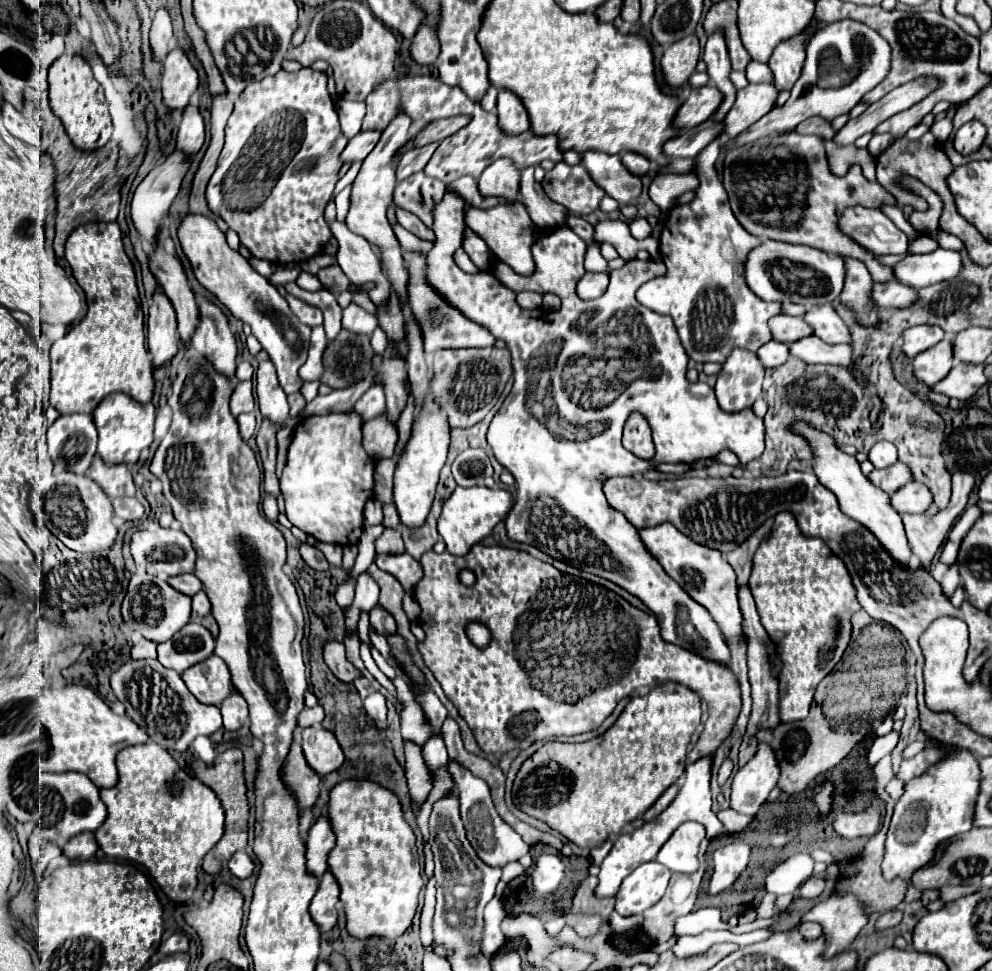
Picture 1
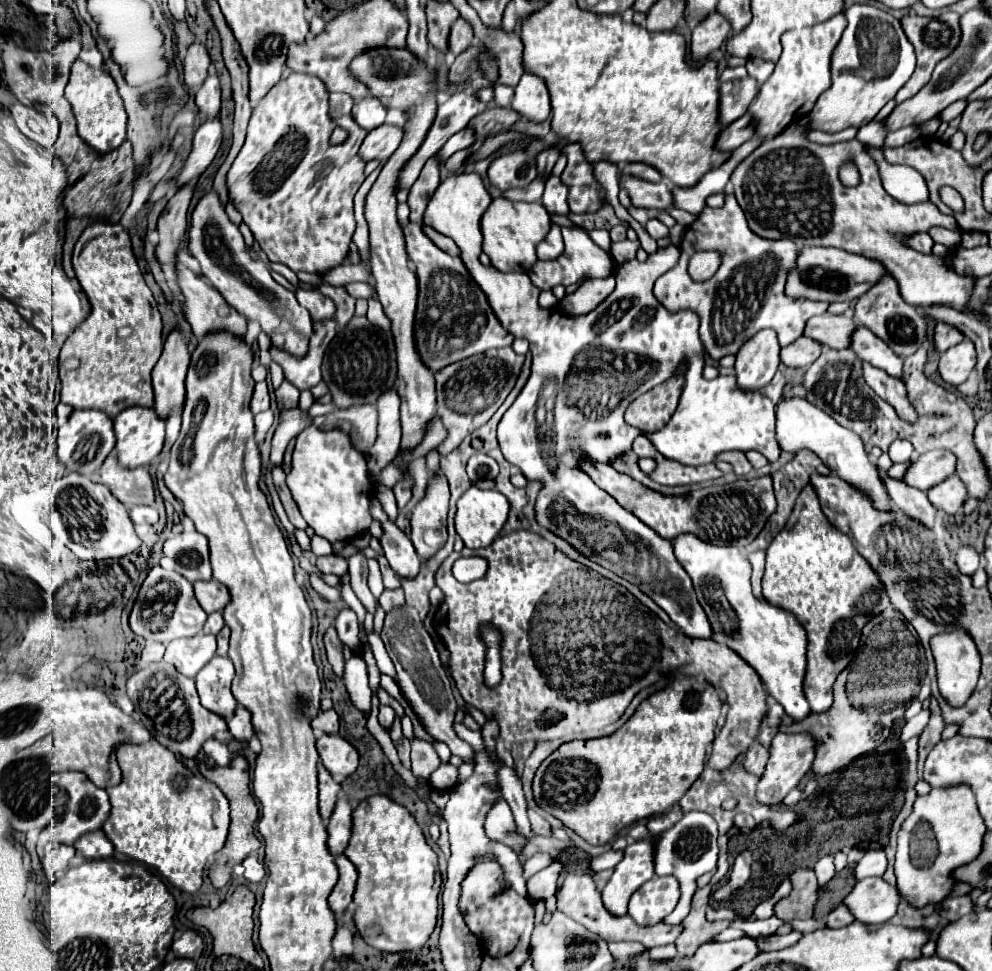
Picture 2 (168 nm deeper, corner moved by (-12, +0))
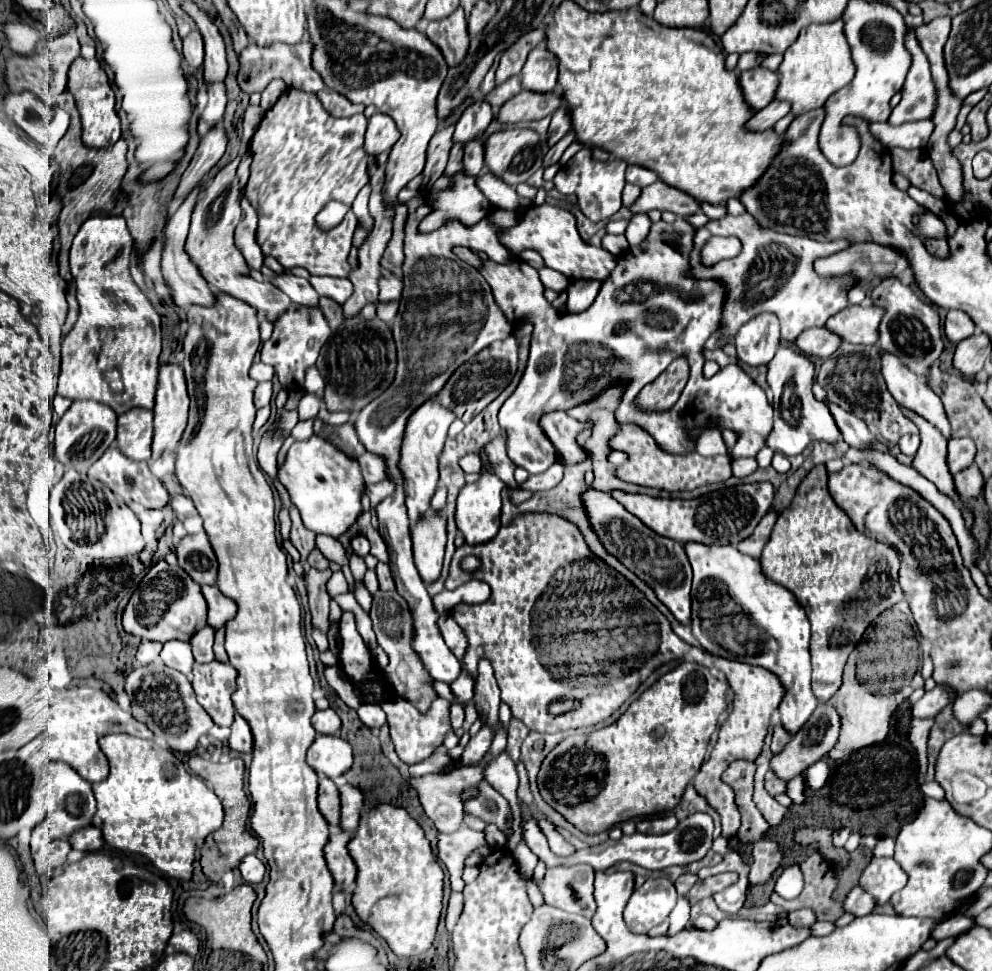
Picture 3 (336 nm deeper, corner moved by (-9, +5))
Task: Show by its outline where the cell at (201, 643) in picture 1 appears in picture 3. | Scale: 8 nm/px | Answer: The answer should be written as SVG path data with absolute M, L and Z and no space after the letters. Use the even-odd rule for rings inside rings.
M172 640L172 642L164 644L160 656L162 656L162 662L168 668L174 668L174 670L178 670L178 672L182 672L186 676L192 672L194 658L192 658L192 650L190 650L190 644L188 642Z

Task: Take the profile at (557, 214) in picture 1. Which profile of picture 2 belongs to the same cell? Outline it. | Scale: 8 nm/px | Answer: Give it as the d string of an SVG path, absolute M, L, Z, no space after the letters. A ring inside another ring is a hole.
M553 145L551 149L545 149L545 151L541 151L541 153L537 155L537 171L539 171L539 175L541 175L543 179L547 179L547 177L551 175L551 169L553 169L553 165L555 165L557 159L559 159L559 149L557 149L557 145Z

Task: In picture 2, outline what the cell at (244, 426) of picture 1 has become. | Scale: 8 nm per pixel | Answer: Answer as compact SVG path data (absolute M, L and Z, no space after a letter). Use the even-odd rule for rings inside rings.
M263 411L255 415L255 440L258 444L263 443L265 434L273 423L273 411Z

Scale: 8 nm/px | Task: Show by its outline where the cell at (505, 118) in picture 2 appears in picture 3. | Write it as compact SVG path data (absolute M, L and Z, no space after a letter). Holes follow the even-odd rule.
M522 90L516 98L508 100L500 108L500 122L530 122L530 120L542 120L550 114L554 114L564 104L564 98L558 92L530 92Z

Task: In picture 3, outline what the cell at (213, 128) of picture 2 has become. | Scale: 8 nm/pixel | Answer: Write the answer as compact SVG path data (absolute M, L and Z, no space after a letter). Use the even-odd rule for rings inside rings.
M224 82L208 84L208 104L206 104L202 118L206 122L210 122L210 126L216 126L220 122L220 118L224 116L224 108L226 108L226 86L224 86Z

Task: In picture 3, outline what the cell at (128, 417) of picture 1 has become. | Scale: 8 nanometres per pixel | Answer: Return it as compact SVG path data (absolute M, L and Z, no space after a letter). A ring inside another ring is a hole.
M128 410L118 416L118 446L128 458L148 460L152 454L152 412L150 410Z

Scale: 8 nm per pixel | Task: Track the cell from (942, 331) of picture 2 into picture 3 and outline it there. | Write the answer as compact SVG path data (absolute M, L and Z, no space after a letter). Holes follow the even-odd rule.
M950 310L944 322L944 332L948 336L948 340L952 342L962 342L964 338L968 338L970 334L974 334L976 324L972 322L972 318L968 314L964 314L962 310Z

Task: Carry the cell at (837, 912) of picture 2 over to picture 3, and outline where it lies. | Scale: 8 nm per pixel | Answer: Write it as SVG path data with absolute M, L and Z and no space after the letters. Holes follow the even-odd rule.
M856 886L850 890L848 898L844 900L844 908L846 908L846 912L850 912L854 916L866 916L876 908L874 902L876 900L870 894L866 894L864 890L860 890L860 886Z

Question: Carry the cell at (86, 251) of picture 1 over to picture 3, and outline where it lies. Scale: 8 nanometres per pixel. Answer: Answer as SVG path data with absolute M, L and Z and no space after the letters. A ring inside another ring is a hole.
M122 216L88 218L80 226L70 248L70 272L76 286L80 314L74 328L62 340L62 370L58 377L58 394L70 400L88 398L108 404L112 406L112 410L116 410L116 414L124 414L136 406L152 410L158 388L158 356L162 346L160 316L130 276L132 250L134 238L130 236L126 220Z

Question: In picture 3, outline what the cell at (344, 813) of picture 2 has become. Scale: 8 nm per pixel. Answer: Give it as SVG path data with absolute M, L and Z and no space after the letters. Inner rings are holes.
M342 784L340 788L340 800L342 800L342 818L340 818L340 828L342 830L356 830L360 812L364 806L364 794L354 788L352 784Z

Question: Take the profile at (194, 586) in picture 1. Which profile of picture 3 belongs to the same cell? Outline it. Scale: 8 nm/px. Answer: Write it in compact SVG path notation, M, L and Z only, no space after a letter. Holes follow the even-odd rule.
M202 586L202 594L208 602L208 626L214 630L226 626L226 622L236 616L236 602L226 598L218 586Z

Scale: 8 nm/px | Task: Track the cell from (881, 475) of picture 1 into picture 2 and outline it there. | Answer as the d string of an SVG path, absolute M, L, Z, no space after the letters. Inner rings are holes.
M929 451L915 457L909 463L903 481L909 487L927 491L953 473L955 473L955 455L951 455L949 451Z

